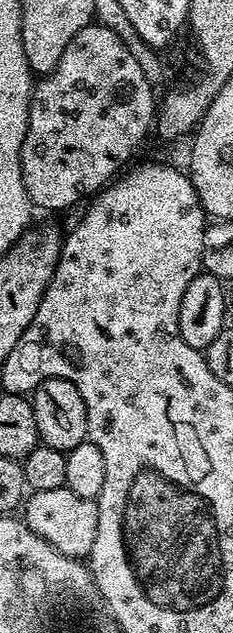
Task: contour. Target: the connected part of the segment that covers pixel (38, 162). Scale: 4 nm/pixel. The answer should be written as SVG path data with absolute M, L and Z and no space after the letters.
M102 24L81 28L69 40L65 52L61 52L57 68L42 75L31 91L29 124L21 148L21 176L32 207L67 210L83 197L104 189L132 161L131 153L142 144L143 137L150 130L152 133L157 118L157 94L155 98L151 90L153 83L141 72L141 64L133 60L133 52L112 30Z

